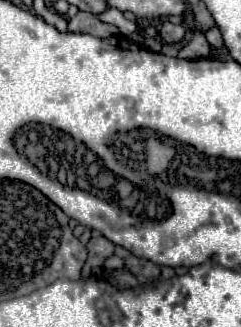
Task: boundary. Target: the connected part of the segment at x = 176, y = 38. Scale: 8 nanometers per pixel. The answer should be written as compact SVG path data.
M165 22L163 24L163 28L161 28L161 38L163 38L163 42L167 42L167 44L179 44L179 42L183 42L183 38L185 38L185 28L183 26L175 26L175 24L171 24L171 22Z

